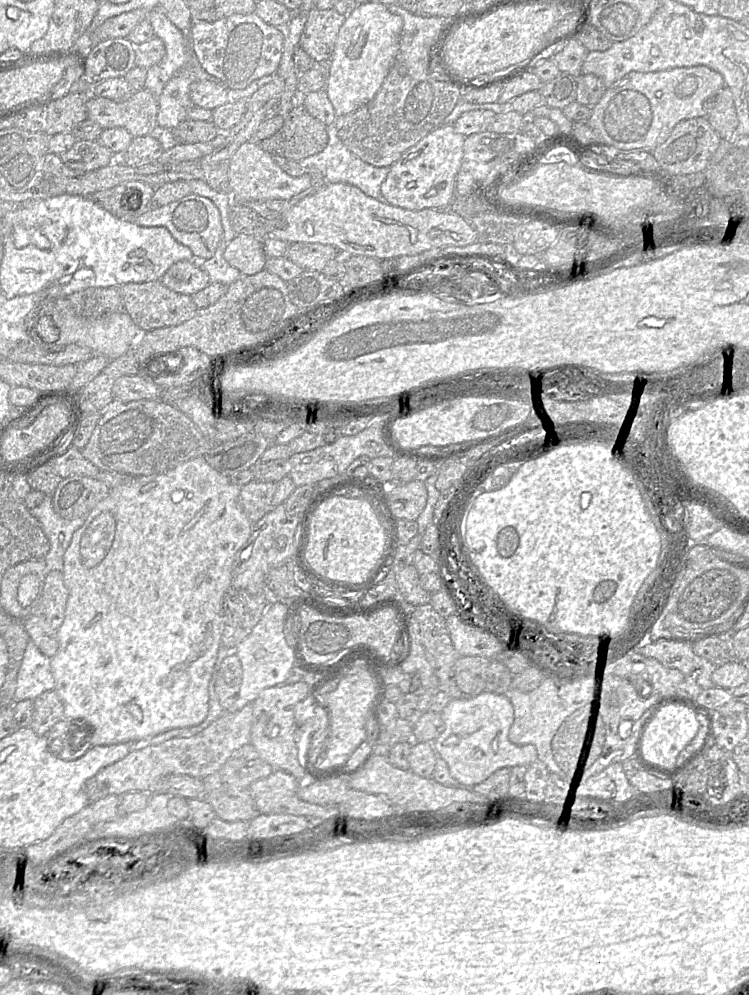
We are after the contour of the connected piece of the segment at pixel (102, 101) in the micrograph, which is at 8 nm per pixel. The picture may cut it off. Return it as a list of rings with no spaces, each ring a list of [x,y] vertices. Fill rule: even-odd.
[[[146,88],[135,91],[126,101],[88,96],[88,119],[103,129],[125,128],[132,136],[147,136],[157,126],[158,99]]]

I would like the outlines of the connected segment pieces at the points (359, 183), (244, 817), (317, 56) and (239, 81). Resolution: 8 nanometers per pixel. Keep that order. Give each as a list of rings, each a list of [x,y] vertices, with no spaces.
[[[334,123],[327,126],[328,143],[325,149],[315,155],[300,160],[298,163],[309,170],[318,170],[325,183],[346,183],[359,188],[364,194],[375,199],[383,199],[381,184],[386,179],[390,168],[377,167],[362,161],[352,153],[338,136]]]
[[[245,744],[235,750],[218,771],[202,779],[204,785],[202,799],[211,805],[216,817],[226,822],[249,822],[260,815],[250,795],[249,786],[257,780],[268,777],[273,770],[273,767],[258,755],[252,744]]]
[[[313,8],[304,25],[299,46],[316,62],[331,59],[335,41],[346,16],[335,9]]]
[[[256,13],[233,14],[213,22],[193,22],[190,29],[190,45],[201,67],[218,78],[229,90],[245,89],[253,81],[267,75],[275,75],[280,64],[284,43],[284,29],[265,23]]]

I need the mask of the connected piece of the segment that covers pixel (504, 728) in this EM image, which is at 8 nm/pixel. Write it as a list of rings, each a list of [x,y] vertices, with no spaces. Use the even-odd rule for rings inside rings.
[[[484,691],[472,699],[451,699],[440,714],[445,729],[432,744],[460,786],[474,787],[499,769],[528,767],[538,760],[533,745],[515,745],[509,741],[514,710],[505,694]]]

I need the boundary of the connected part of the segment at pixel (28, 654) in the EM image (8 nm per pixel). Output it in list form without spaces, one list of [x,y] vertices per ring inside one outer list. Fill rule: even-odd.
[[[29,640],[17,674],[14,700],[34,700],[48,690],[54,690],[50,658]]]

